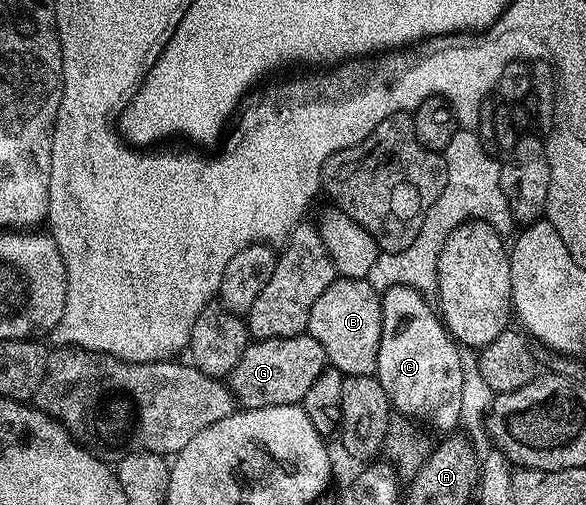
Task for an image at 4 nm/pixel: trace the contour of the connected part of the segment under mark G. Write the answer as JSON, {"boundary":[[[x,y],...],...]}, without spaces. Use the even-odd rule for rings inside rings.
{"boundary":[[[308,333],[280,339],[257,339],[248,342],[245,353],[241,353],[241,361],[232,369],[230,391],[243,409],[302,404],[315,380],[321,378],[328,367],[325,349]]]}

